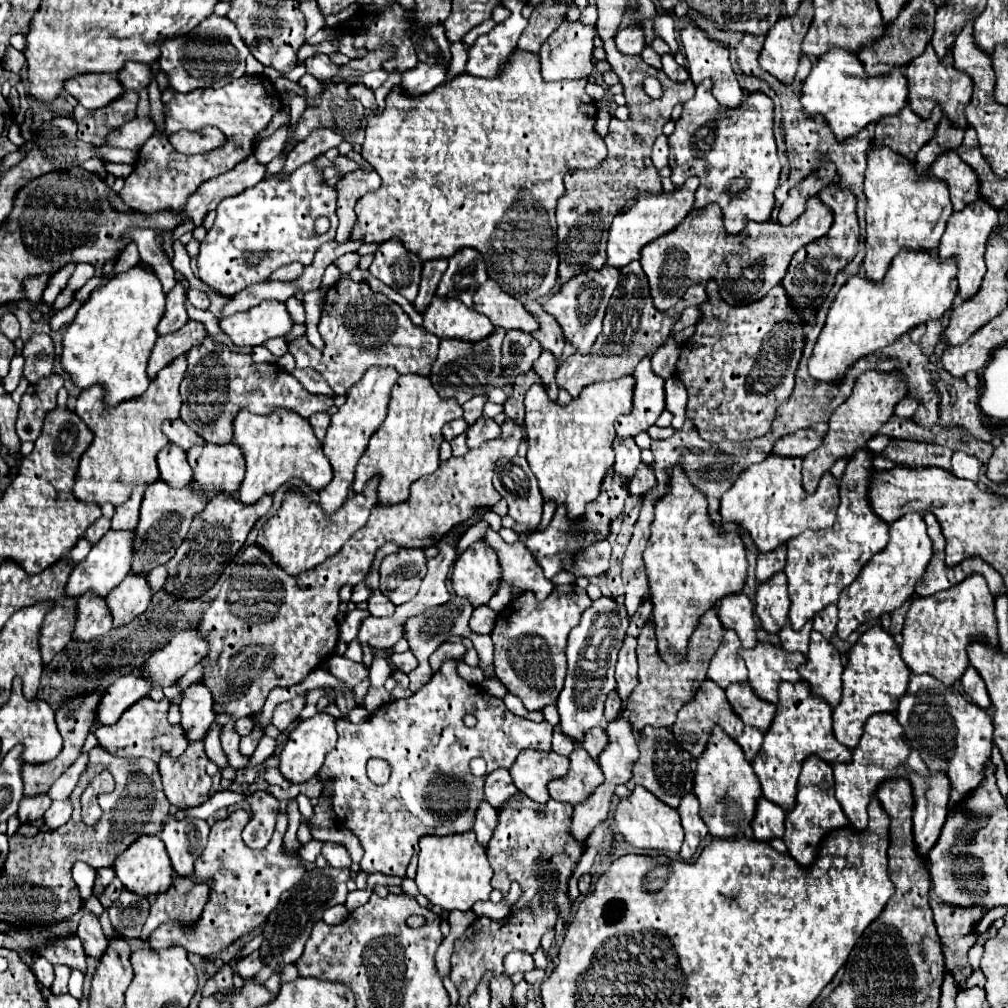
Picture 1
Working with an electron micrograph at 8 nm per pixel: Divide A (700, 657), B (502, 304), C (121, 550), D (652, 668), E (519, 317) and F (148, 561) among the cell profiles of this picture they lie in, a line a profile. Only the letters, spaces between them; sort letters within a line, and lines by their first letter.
A D
B E
C
F

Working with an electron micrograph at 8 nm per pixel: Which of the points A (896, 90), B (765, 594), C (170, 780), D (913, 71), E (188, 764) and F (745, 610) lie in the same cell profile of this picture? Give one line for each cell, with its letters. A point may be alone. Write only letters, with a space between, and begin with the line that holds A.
A
B
C E
D
F

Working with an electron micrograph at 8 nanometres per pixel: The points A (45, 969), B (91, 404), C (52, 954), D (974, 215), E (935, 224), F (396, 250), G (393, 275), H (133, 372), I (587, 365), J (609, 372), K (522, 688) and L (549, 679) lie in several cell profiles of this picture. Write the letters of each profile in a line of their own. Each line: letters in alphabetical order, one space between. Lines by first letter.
A
B
C
D
E
F G
H
I J
K L

